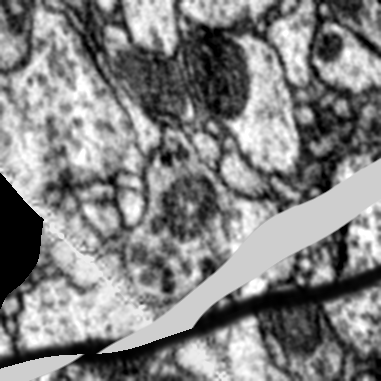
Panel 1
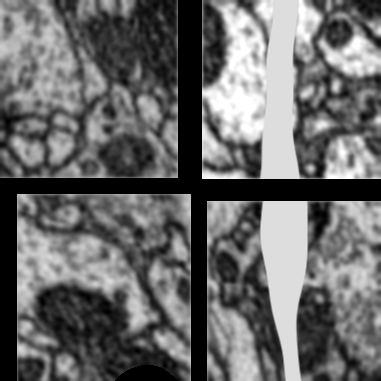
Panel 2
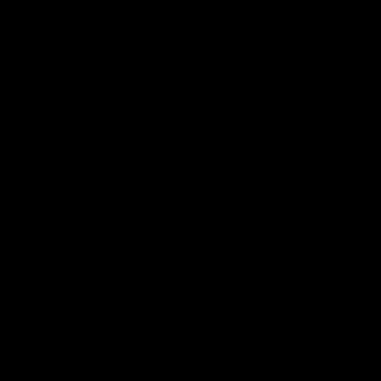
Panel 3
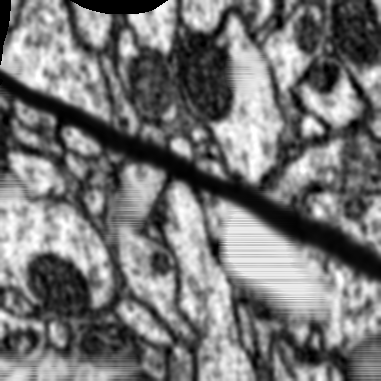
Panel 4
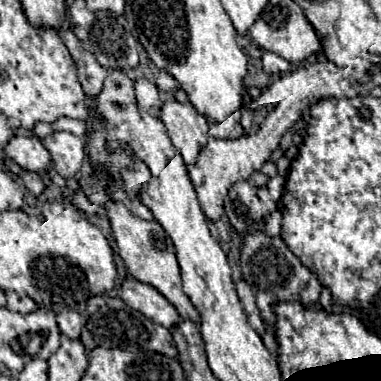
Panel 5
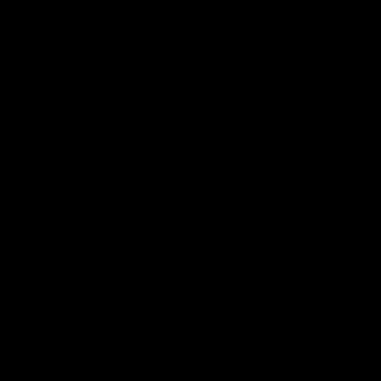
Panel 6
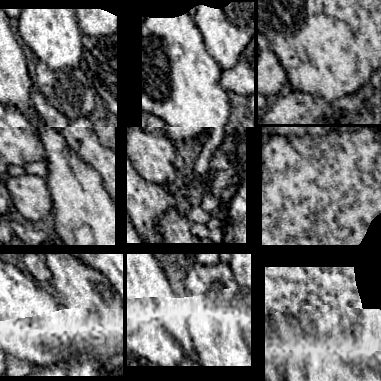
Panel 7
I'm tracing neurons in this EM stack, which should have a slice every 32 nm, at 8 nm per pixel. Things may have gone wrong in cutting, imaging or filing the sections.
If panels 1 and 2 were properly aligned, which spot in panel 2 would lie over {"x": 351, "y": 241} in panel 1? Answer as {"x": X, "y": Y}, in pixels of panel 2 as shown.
{"x": 336, "y": 210}

